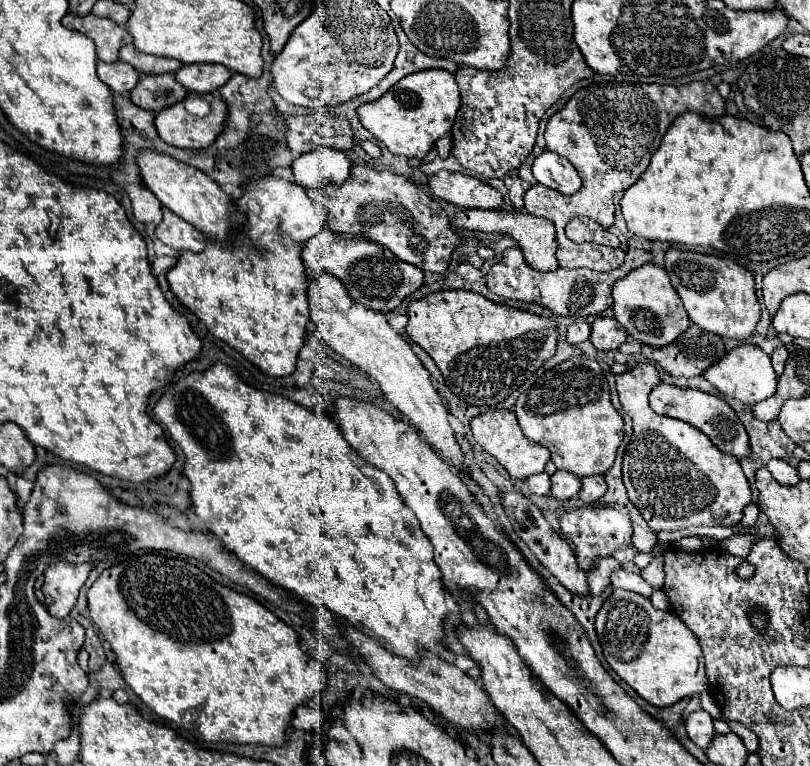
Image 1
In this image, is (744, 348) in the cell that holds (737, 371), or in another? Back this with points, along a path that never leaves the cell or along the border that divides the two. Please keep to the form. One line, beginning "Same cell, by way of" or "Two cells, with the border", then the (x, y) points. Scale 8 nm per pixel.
Same cell, by way of (744, 366)

